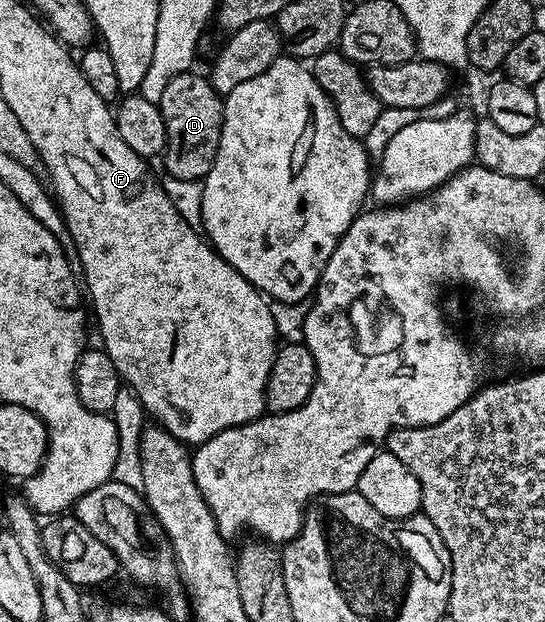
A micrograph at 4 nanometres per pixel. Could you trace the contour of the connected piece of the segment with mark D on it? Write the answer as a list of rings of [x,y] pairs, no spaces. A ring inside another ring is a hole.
[[[197,71],[180,73],[167,83],[159,102],[163,123],[167,123],[167,143],[163,154],[164,172],[170,177],[181,180],[201,181],[211,171],[215,163],[215,155],[219,151],[219,135],[223,127],[223,97],[213,90],[208,76],[197,74]]]

